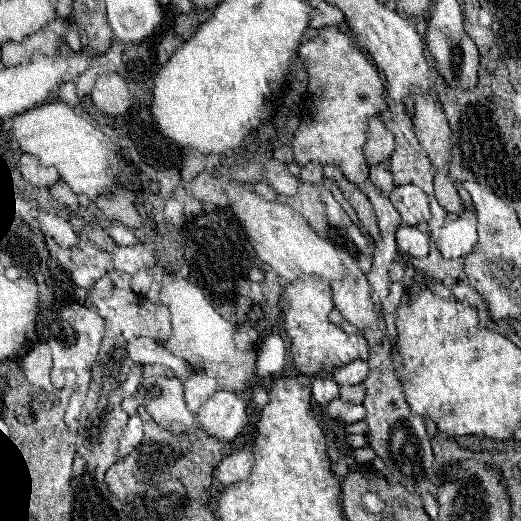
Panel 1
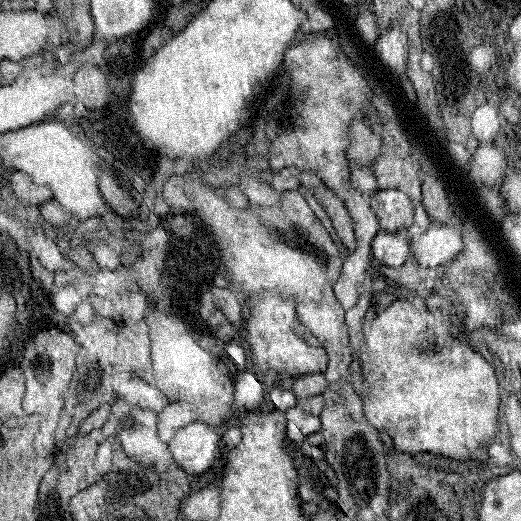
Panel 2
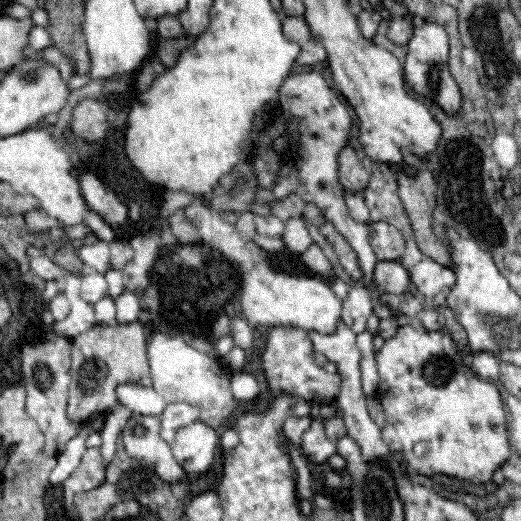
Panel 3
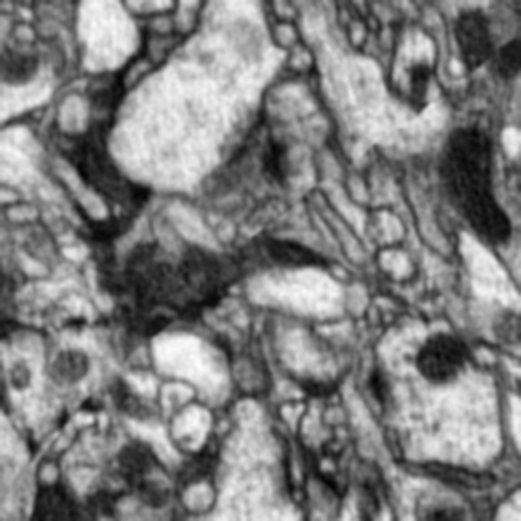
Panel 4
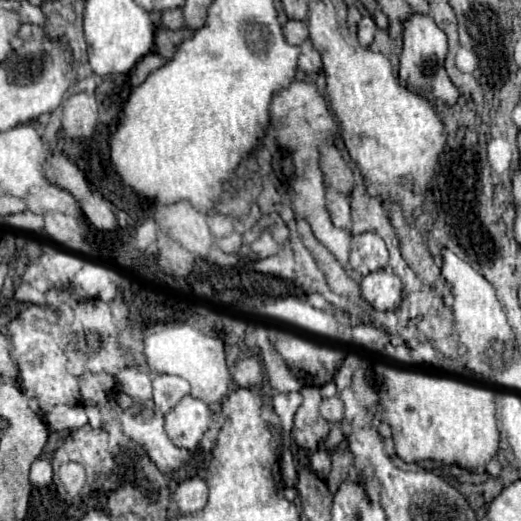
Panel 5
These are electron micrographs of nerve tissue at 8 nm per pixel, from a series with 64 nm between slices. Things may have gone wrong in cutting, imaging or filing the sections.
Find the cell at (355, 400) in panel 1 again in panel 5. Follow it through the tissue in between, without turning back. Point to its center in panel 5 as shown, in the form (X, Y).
(333, 410)

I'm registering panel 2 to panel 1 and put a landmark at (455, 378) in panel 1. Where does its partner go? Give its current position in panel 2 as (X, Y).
(416, 393)

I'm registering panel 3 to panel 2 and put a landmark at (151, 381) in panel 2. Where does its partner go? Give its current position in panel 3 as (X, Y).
(148, 383)

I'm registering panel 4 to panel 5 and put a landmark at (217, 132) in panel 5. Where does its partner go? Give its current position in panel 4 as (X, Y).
(210, 131)

